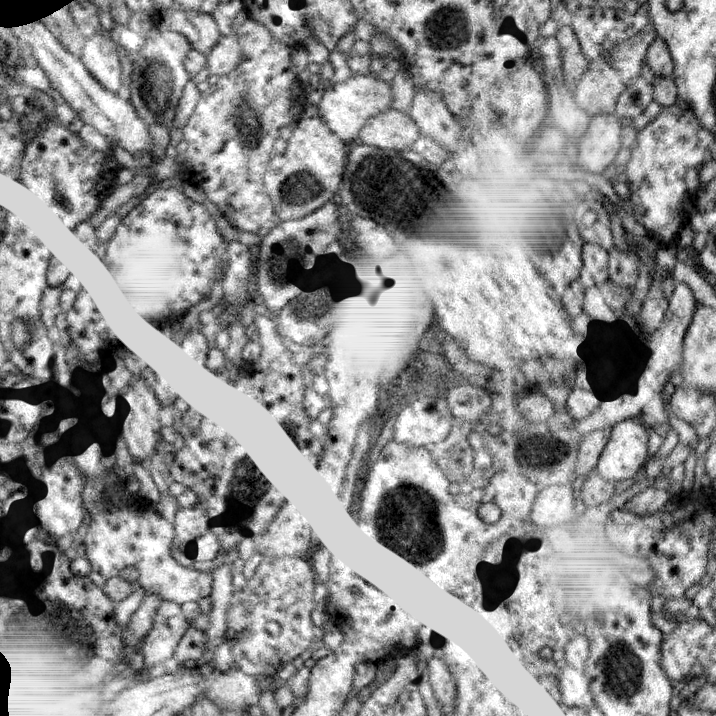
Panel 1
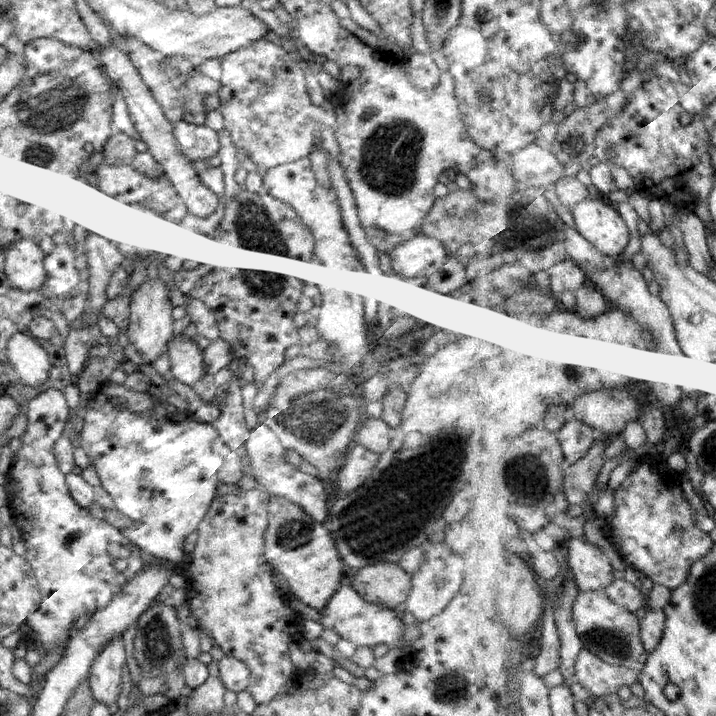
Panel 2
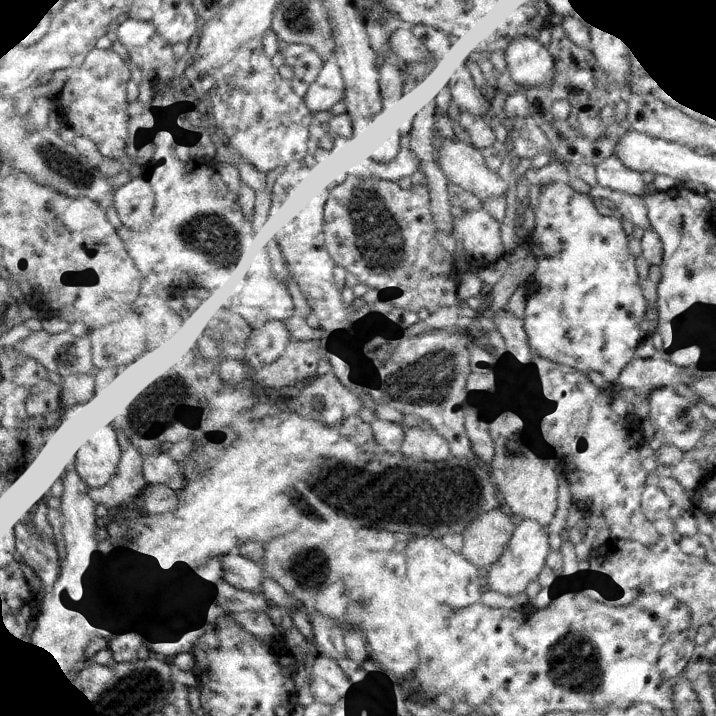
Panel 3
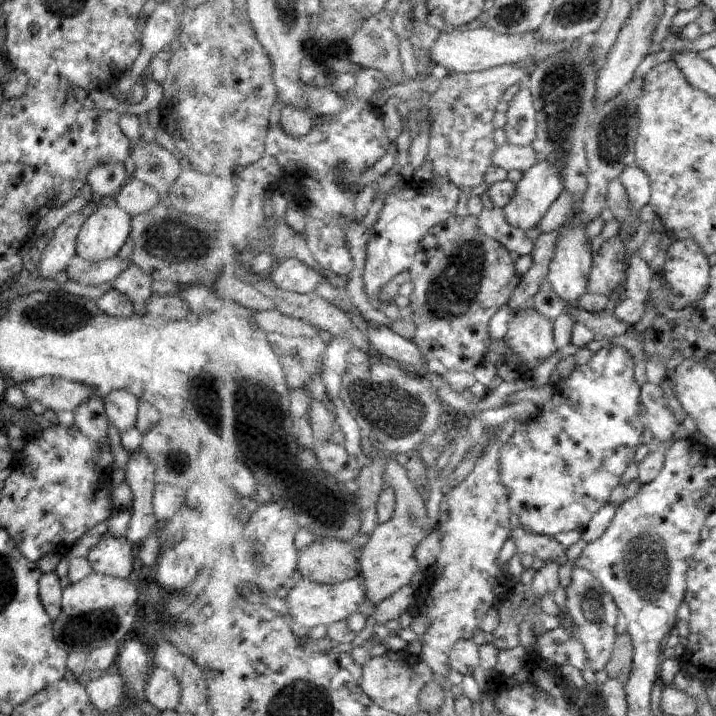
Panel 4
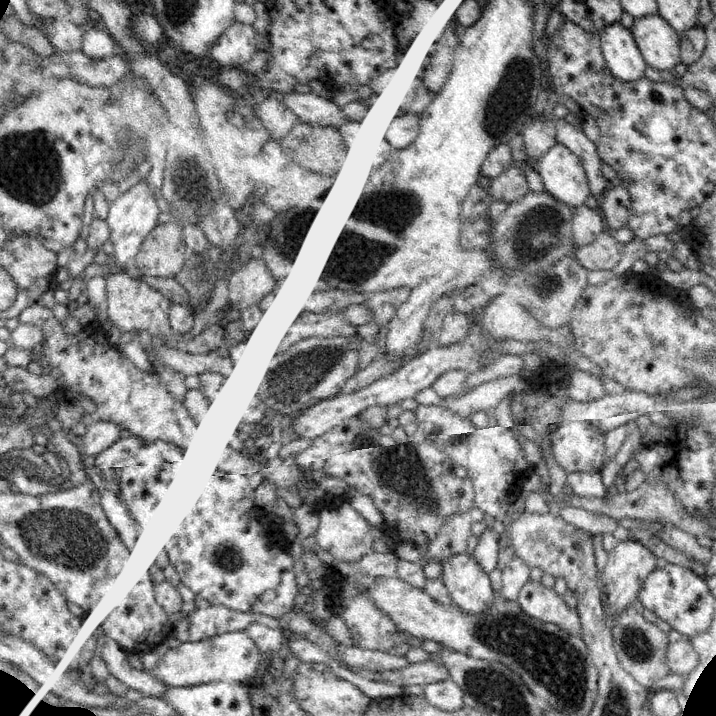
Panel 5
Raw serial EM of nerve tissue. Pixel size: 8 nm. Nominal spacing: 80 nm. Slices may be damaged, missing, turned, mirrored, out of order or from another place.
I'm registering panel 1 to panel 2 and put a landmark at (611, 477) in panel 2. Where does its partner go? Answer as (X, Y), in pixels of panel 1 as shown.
(625, 226)

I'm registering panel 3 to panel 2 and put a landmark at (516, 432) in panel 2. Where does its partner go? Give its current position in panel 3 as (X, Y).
(285, 527)

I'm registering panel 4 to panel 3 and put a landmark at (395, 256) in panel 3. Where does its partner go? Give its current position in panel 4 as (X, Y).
(457, 301)

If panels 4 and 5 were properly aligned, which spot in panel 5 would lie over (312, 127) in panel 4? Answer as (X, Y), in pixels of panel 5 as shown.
(580, 412)

